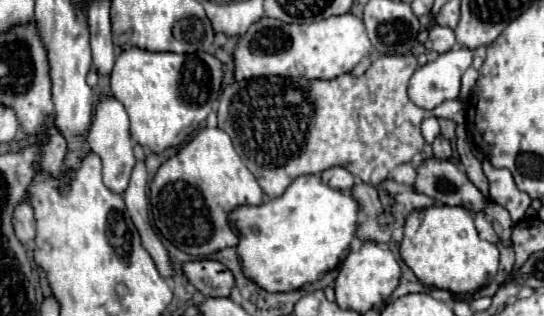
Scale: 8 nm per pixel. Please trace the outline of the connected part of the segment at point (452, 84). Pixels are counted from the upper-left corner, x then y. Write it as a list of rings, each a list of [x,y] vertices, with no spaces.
[[[454,47],[436,61],[420,67],[410,83],[408,97],[422,109],[434,109],[448,99],[460,97],[460,77],[472,65],[472,51]]]

